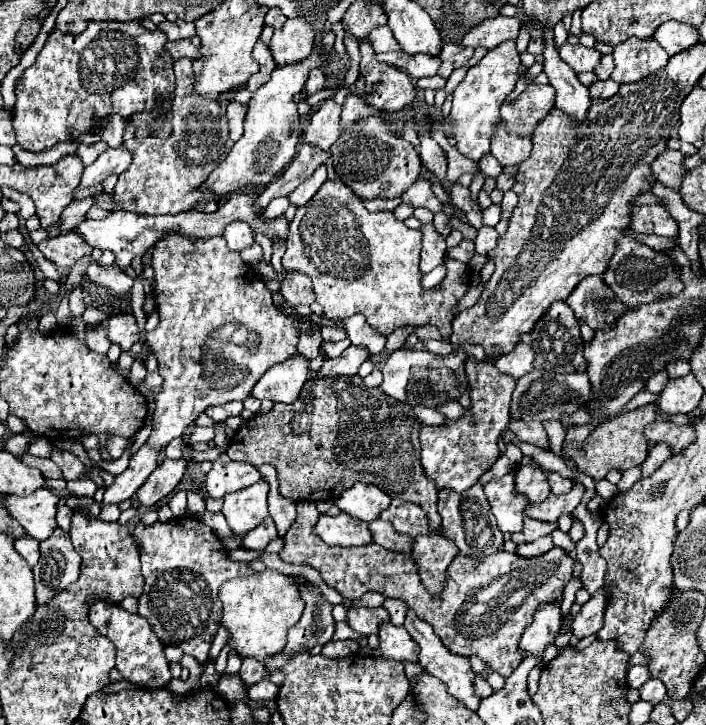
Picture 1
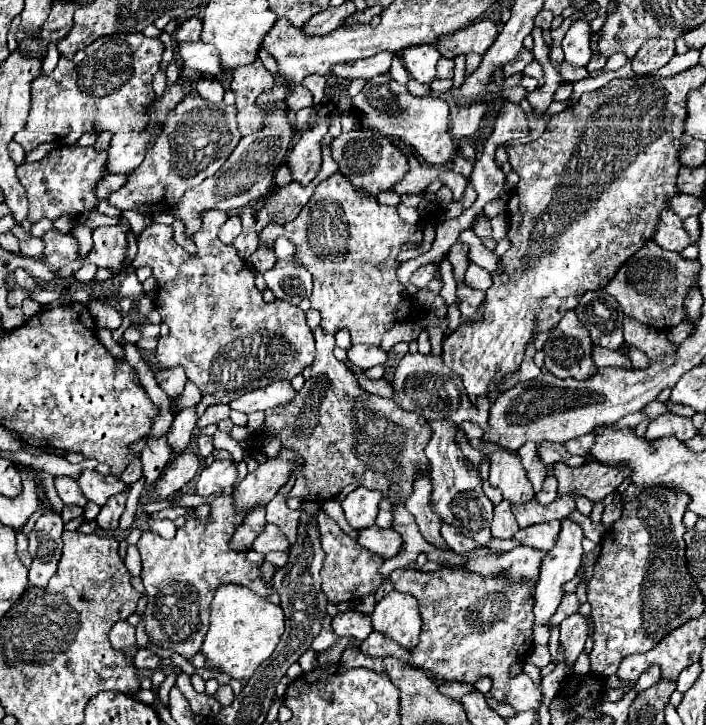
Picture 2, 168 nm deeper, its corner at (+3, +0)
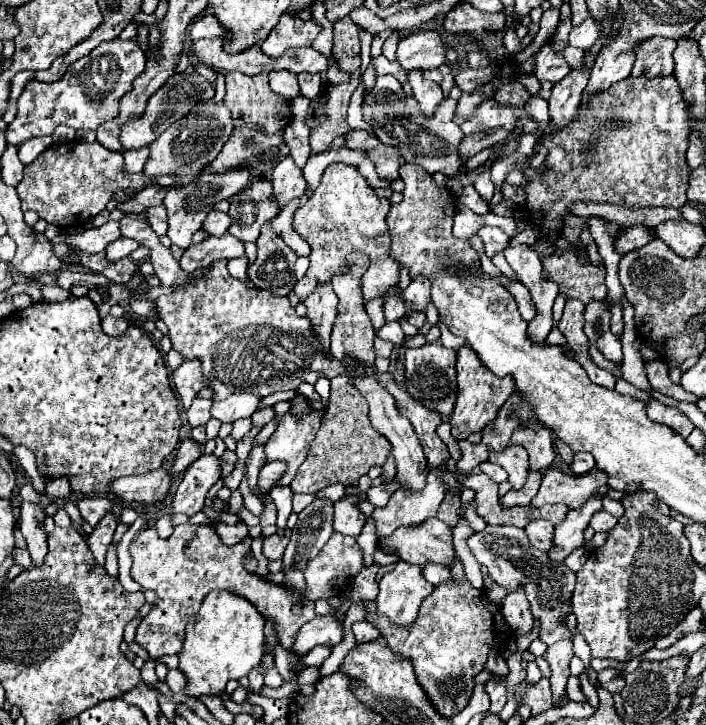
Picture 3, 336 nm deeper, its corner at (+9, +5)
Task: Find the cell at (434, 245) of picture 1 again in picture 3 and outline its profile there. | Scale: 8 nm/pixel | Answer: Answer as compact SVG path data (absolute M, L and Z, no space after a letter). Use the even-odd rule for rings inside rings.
M415 278L415 282L405 288L403 302L405 308L413 312L425 312L427 304L431 302L431 282L427 282L427 278Z

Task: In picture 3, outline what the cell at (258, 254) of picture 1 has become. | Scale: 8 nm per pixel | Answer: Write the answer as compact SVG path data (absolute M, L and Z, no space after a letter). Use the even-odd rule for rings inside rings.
M329 164L323 172L321 184L315 190L313 198L297 208L293 228L301 234L303 240L311 246L311 266L301 278L293 292L301 302L305 302L307 294L315 290L315 286L329 282L335 270L343 270L343 258L347 252L361 250L371 258L369 270L363 274L363 298L365 302L385 296L391 286L399 284L399 270L401 264L391 258L391 238L387 230L387 210L391 202L385 198L377 198L369 182L357 170L357 166L349 164Z

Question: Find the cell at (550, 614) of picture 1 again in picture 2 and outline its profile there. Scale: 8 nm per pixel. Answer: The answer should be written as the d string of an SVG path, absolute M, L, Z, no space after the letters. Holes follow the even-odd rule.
M565 519L561 523L561 533L557 537L555 547L545 555L543 563L541 563L541 575L537 581L537 589L535 589L535 605L533 605L533 615L535 615L535 625L549 625L551 617L555 615L565 591L563 591L563 583L571 581L581 565L581 555L583 555L583 547L581 547L581 539L583 539L583 529L579 523L573 523L569 519Z

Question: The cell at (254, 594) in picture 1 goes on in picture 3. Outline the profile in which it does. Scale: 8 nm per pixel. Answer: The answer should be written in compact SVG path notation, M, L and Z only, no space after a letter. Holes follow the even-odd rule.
M215 590L207 594L199 612L191 616L191 620L195 622L187 624L183 648L179 652L179 670L187 680L183 694L191 698L221 696L229 680L241 680L263 658L265 618L255 612L255 606L251 606L245 598Z

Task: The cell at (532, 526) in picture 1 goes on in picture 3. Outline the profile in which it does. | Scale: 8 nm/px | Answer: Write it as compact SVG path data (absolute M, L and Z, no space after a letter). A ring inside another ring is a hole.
M543 520L531 522L525 528L525 532L527 532L527 536L529 536L529 540L535 548L545 550L545 552L551 550L551 546L553 546L553 526L551 526L551 522L543 522Z

